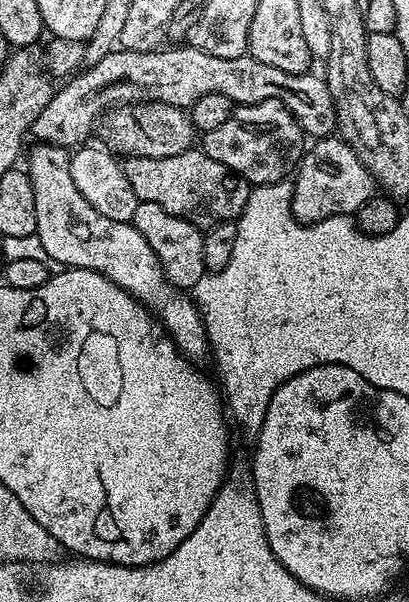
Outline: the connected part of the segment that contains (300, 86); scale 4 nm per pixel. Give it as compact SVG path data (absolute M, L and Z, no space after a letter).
M182 45L183 47L175 47L172 51L168 49L160 49L157 51L125 51L122 49L116 49L110 51L105 57L101 57L101 61L97 61L97 65L92 67L84 66L82 70L71 76L70 79L66 80L62 84L63 87L54 92L49 101L49 105L45 105L45 109L41 109L41 113L37 113L37 121L31 123L30 134L36 135L34 138L40 143L52 143L58 147L65 147L68 149L74 149L80 145L86 144L89 137L92 138L93 132L96 130L97 124L100 119L110 111L112 108L119 107L120 104L134 104L143 102L165 102L167 105L177 106L179 108L189 109L197 101L197 97L205 97L205 93L225 93L225 97L229 97L232 104L235 105L246 105L249 103L260 103L261 101L277 101L283 103L285 109L289 109L289 113L295 118L299 127L303 130L304 136L307 137L327 137L336 130L335 125L335 106L333 105L333 99L327 88L326 78L320 77L319 79L315 76L315 73L308 73L306 75L294 75L293 73L285 73L281 69L273 69L273 65L261 65L261 61L251 58L250 54L242 55L241 57L213 57L209 53L205 53L201 49L192 47L190 45Z

